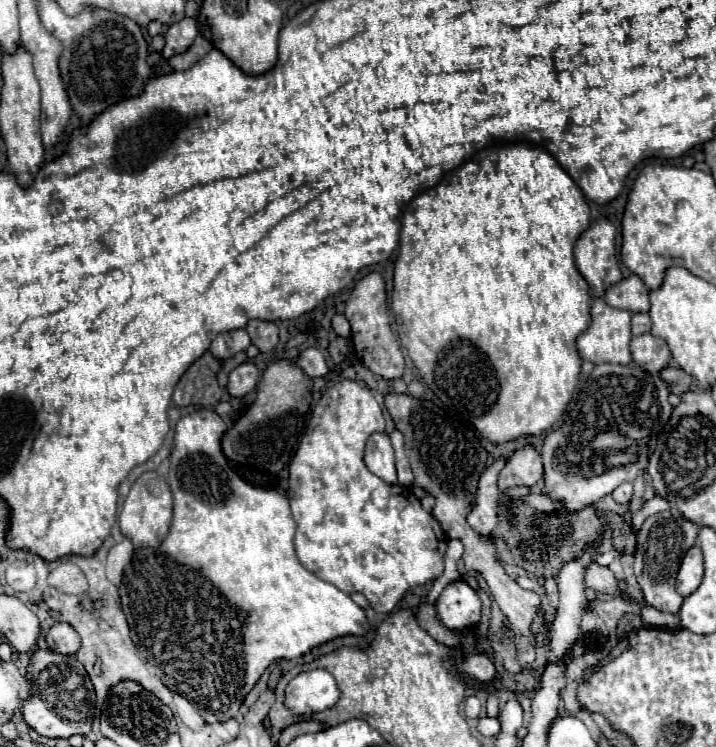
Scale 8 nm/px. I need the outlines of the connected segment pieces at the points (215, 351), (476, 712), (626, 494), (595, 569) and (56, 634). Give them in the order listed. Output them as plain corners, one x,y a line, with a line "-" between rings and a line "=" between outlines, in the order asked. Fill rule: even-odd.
231,330
231,332
221,332
213,338
209,352
217,360
229,360
237,352
245,352
249,348
251,340
245,330
=
469,696
465,700
465,714
467,714
467,718
479,718
481,716
481,708
483,706
481,706
477,696
=
623,482
615,492
613,492
613,498
619,502
619,504
627,504
633,496
633,484
631,482
=
597,564
589,566
589,572
585,574
585,586
599,594
621,594
623,592
619,588
619,582
613,576
613,572
609,568
603,568
=
55,624
45,636
49,648
59,654
75,654
81,646
79,634
69,624

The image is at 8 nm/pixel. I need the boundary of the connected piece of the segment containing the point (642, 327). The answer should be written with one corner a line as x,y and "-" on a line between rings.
633,314
631,326
633,326
633,336
651,332
651,318
649,318
649,314

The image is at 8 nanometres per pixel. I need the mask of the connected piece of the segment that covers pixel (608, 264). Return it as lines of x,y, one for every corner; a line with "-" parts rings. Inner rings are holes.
597,220
587,228
587,232
583,232
583,236
575,244
575,264
581,276
587,280
595,298
603,298
611,286
623,280
615,256
615,226
609,220

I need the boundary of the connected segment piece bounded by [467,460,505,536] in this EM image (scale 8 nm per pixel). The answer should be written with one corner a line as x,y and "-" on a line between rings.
503,460
493,462
483,472
483,476
479,478
479,484
477,484
475,502
473,502
473,508
471,508
469,516
467,516
467,522
481,536
489,536
497,528
497,524
499,524
497,474
501,472
503,466
505,466

